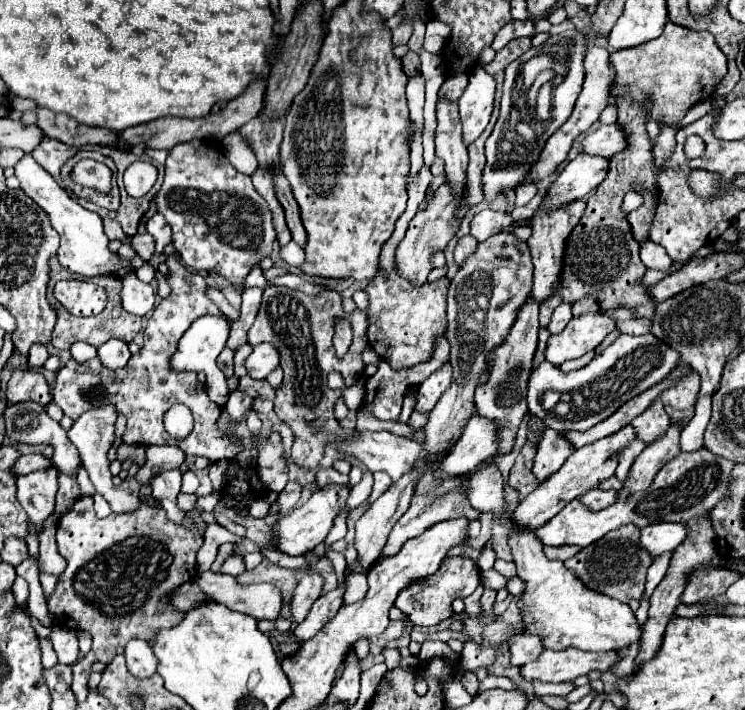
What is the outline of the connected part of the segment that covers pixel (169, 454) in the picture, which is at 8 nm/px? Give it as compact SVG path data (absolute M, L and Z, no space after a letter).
M149 445L145 465L139 469L135 479L141 485L149 485L151 477L155 477L155 473L167 471L167 469L179 469L183 461L185 461L185 453L179 447L155 447L155 445Z

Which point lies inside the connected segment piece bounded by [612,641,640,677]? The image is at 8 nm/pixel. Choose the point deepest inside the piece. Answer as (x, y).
(625, 666)

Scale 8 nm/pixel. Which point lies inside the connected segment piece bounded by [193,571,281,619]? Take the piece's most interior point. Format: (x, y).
(263, 601)

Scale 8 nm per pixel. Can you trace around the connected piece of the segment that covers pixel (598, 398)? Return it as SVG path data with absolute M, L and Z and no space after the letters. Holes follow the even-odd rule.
M619 335L609 347L605 347L595 359L585 365L579 371L563 373L559 367L553 367L551 363L543 361L529 379L529 393L527 393L527 405L533 415L537 415L547 427L555 431L587 431L593 425L601 423L609 415L613 415L621 405L625 405L629 399L637 397L639 393L647 391L651 385L657 385L675 369L679 363L679 353L671 349L669 345L663 345L657 337L649 335ZM547 391L559 391L559 393L571 393L571 397L581 393L581 401L571 401L569 415L557 419L551 411L545 411L541 407L541 399Z

